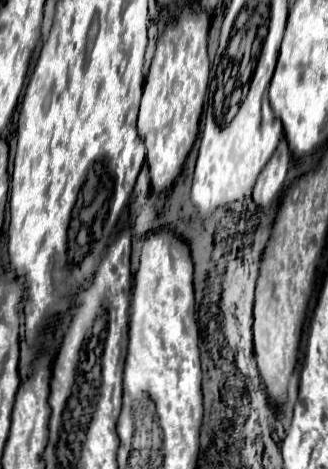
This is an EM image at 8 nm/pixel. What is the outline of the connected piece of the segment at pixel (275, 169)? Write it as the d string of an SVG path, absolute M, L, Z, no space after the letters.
M282 137L274 155L266 163L266 167L262 169L262 173L258 175L258 181L254 185L254 197L252 199L262 209L272 205L280 197L282 185L286 179L286 171L288 171L288 163L290 163L290 149L288 149L286 139Z

